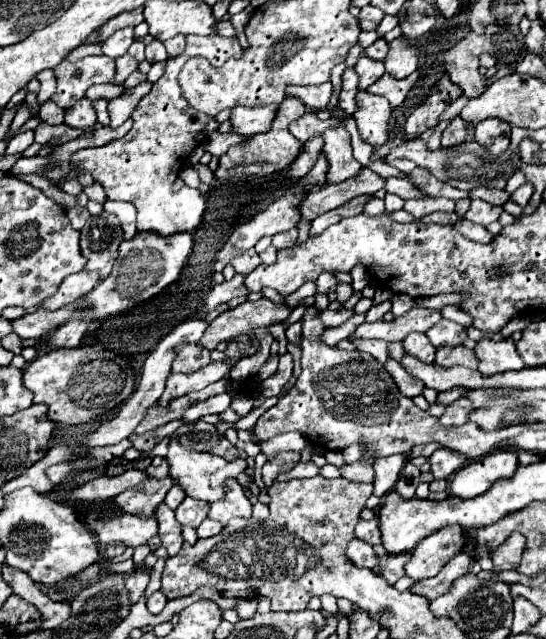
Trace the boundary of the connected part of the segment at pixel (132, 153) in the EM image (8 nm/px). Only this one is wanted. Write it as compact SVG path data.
M218 34L188 36L186 50L168 60L164 76L152 84L150 94L144 96L134 108L130 116L134 120L132 130L122 140L114 140L102 148L85 148L75 152L70 162L70 174L60 181L60 185L77 178L79 172L92 174L92 178L104 186L110 200L126 200L138 208L138 230L152 230L160 232L162 236L170 236L176 232L192 232L196 226L200 226L206 210L205 196L197 188L193 188L193 192L188 188L180 190L178 194L172 192L172 184L186 164L186 154L200 144L200 136L208 138L220 126L212 116L194 112L192 106L182 98L178 74L194 56L224 64L228 58L240 58L242 48L238 40Z

